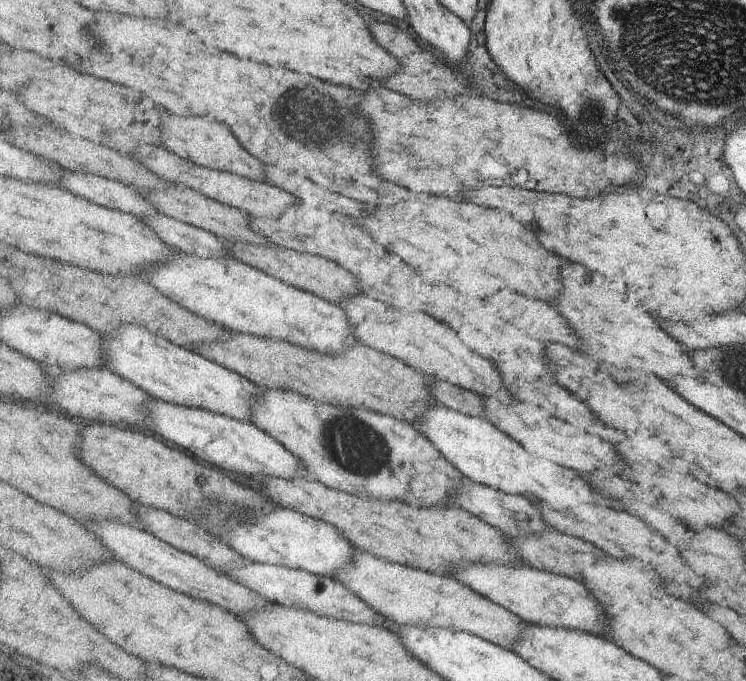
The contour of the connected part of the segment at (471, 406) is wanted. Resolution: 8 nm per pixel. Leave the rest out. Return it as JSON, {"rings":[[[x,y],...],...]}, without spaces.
{"rings":[[[429,376],[429,379],[432,380],[431,392],[433,392],[439,404],[446,405],[469,416],[487,418],[483,409],[484,403],[481,401],[479,394],[463,390],[463,388],[459,388],[459,386],[446,380],[435,379],[431,376]]]}

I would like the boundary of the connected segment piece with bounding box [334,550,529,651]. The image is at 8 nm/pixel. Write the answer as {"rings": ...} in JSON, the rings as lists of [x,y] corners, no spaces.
{"rings":[[[361,550],[353,556],[353,562],[345,570],[337,572],[334,578],[361,596],[361,600],[365,600],[373,610],[387,616],[389,624],[393,625],[449,628],[455,632],[480,636],[510,651],[513,651],[515,642],[523,638],[523,632],[529,626],[529,622],[515,612],[475,592],[455,577],[388,562]]]}

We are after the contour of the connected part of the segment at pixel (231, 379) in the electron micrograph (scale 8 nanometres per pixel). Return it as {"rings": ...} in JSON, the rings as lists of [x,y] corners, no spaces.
{"rings":[[[134,324],[124,326],[117,336],[103,335],[103,350],[107,369],[125,378],[125,382],[131,380],[149,392],[152,398],[251,423],[263,396],[264,387],[249,378],[173,343],[163,334],[152,333]]]}

